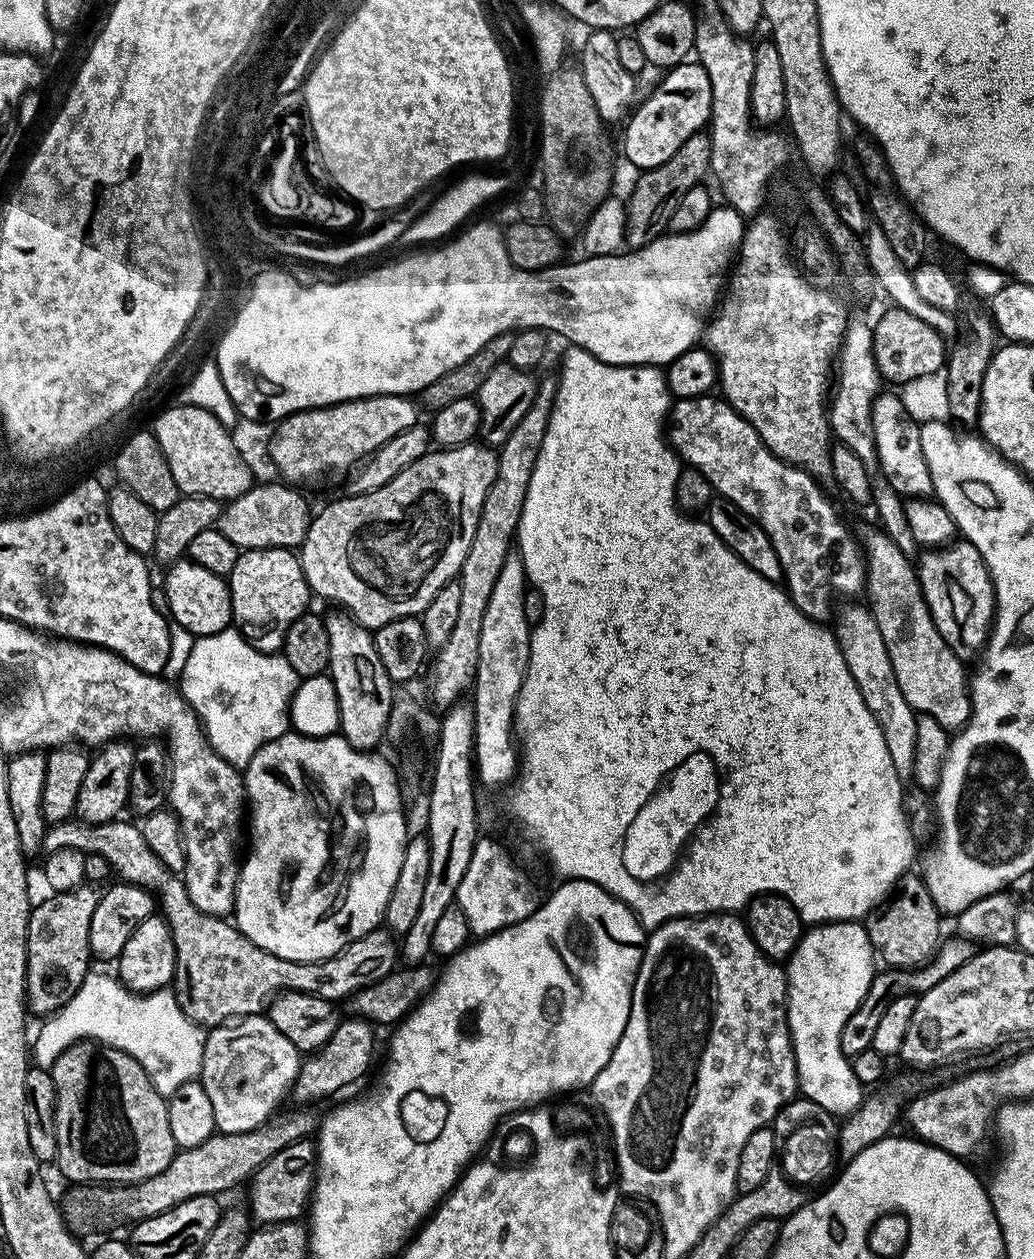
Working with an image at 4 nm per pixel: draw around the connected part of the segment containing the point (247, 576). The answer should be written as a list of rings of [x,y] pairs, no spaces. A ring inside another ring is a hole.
[[[250,548],[241,551],[238,562],[234,562],[234,570],[226,579],[232,595],[232,618],[240,635],[260,652],[279,653],[284,646],[286,630],[310,608],[310,589],[299,555],[291,548]]]

